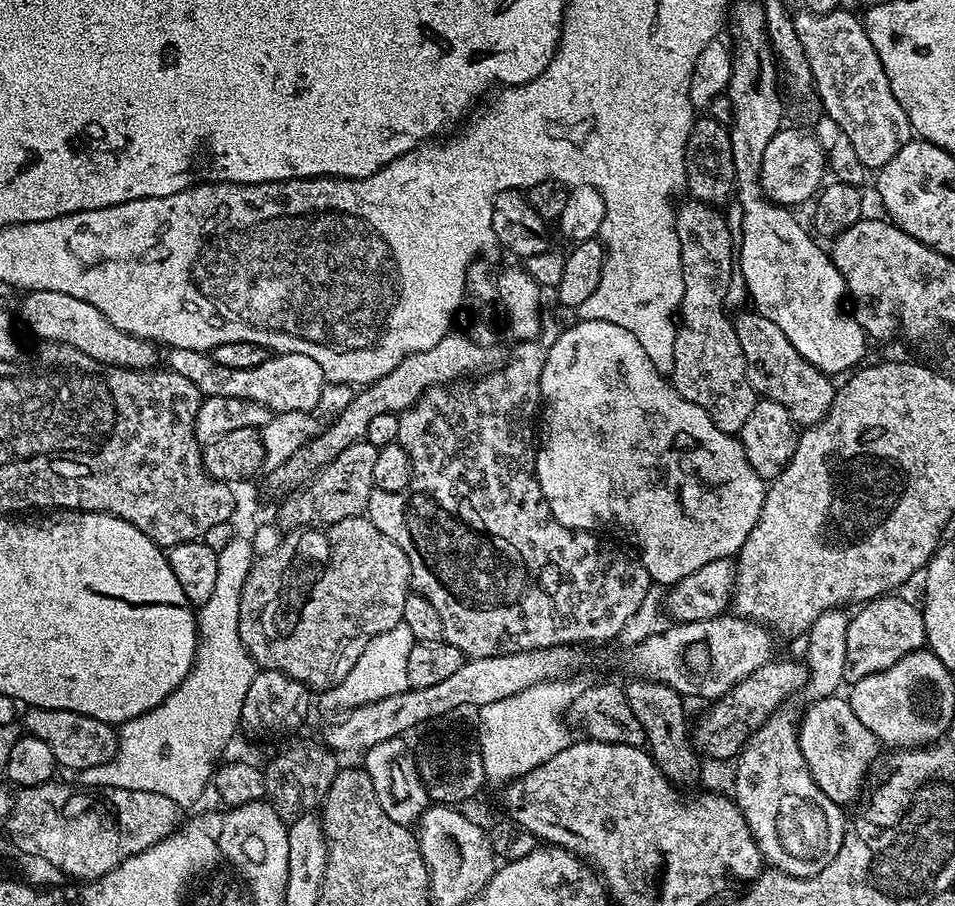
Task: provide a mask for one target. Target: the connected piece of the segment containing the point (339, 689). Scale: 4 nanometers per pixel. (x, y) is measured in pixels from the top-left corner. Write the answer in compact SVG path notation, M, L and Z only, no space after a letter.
M401 621L396 627L376 635L362 652L362 657L355 663L350 674L343 679L342 683L336 684L330 689L325 689L318 700L322 709L332 712L351 711L372 701L378 701L392 694L402 693L408 690L409 678L407 675L407 659L410 650L416 641L410 628Z

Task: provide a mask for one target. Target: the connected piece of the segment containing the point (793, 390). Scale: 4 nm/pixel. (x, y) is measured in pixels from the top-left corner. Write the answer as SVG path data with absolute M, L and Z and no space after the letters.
M755 310L744 312L734 320L734 327L738 334L738 342L742 346L742 358L746 358L746 374L757 397L773 400L786 410L790 410L793 420L797 425L807 426L816 424L832 406L832 400L836 396L837 389L832 388L829 373L820 372L794 346L790 346L790 340L770 318L760 315Z

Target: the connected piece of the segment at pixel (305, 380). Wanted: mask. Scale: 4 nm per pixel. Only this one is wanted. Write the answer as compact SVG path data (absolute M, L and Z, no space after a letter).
M168 348L167 367L173 372L182 374L182 378L190 378L194 386L204 396L233 396L246 398L266 406L273 412L312 412L320 407L320 395L326 385L324 371L314 358L306 358L306 354L281 352L269 355L266 362L248 370L230 370L226 366L218 366L208 352L191 352L185 348Z

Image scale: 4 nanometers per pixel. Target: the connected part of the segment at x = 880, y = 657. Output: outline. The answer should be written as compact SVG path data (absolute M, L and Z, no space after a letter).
M885 594L874 600L861 603L851 613L846 630L846 666L844 680L849 685L857 684L870 674L884 672L898 658L911 652L921 651L925 647L924 614L908 600L896 596L900 594Z

